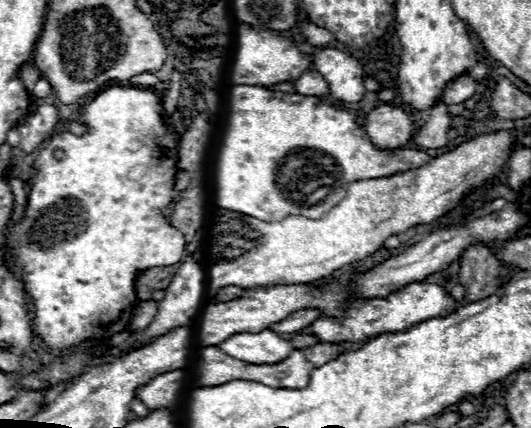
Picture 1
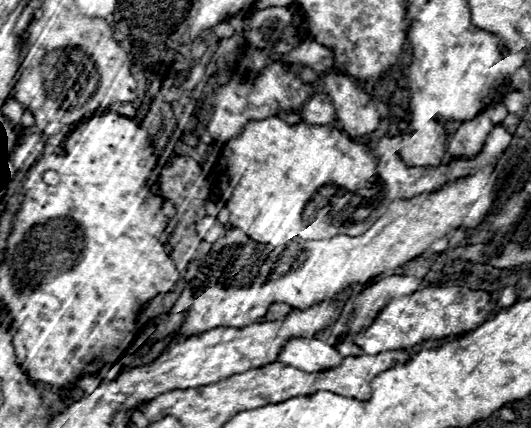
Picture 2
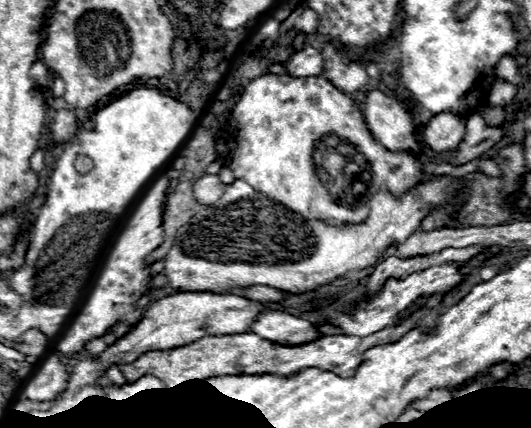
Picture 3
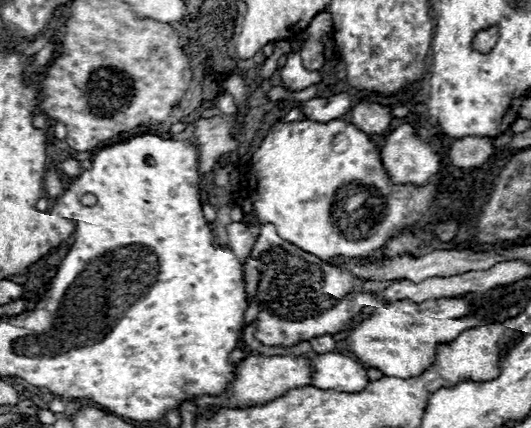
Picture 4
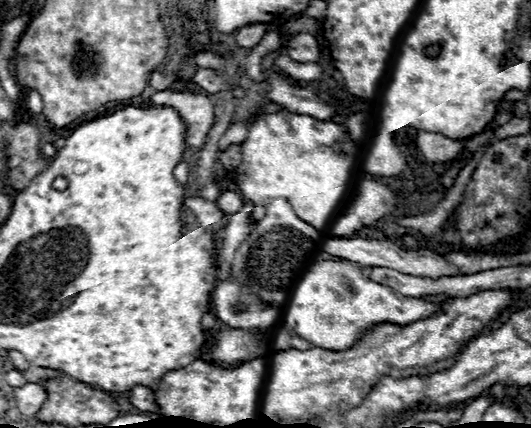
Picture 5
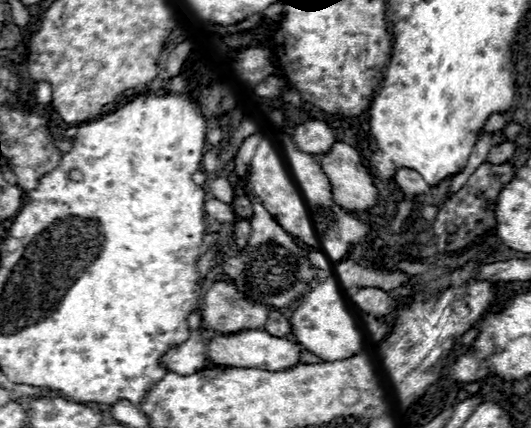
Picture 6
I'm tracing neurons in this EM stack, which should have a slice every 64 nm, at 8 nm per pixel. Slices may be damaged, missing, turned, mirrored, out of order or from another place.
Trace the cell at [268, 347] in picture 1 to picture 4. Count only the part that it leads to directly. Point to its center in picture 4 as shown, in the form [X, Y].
[332, 371]

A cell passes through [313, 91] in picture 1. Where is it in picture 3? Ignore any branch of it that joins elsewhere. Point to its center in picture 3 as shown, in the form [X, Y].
[308, 62]

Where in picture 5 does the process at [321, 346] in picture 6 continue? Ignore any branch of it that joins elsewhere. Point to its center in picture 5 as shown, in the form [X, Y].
[327, 307]

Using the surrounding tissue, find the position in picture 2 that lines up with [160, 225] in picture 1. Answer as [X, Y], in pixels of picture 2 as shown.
[153, 252]

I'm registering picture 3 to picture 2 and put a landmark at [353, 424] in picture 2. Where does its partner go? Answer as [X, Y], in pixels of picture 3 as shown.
[333, 396]

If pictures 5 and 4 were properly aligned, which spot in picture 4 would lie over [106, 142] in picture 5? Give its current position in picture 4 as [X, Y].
[129, 164]

